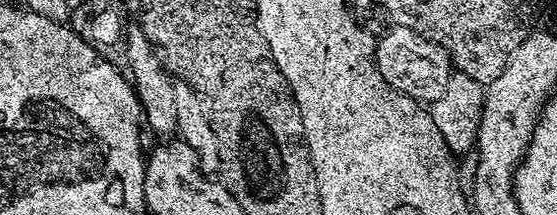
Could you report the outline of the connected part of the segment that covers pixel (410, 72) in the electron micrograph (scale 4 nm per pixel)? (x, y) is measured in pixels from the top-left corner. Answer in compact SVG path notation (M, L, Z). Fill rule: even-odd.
M391 26L377 40L374 64L377 65L382 80L391 89L423 105L434 103L436 97L444 94L448 77L452 74L452 64L444 48L420 37L420 33L412 33L412 29L396 26Z

